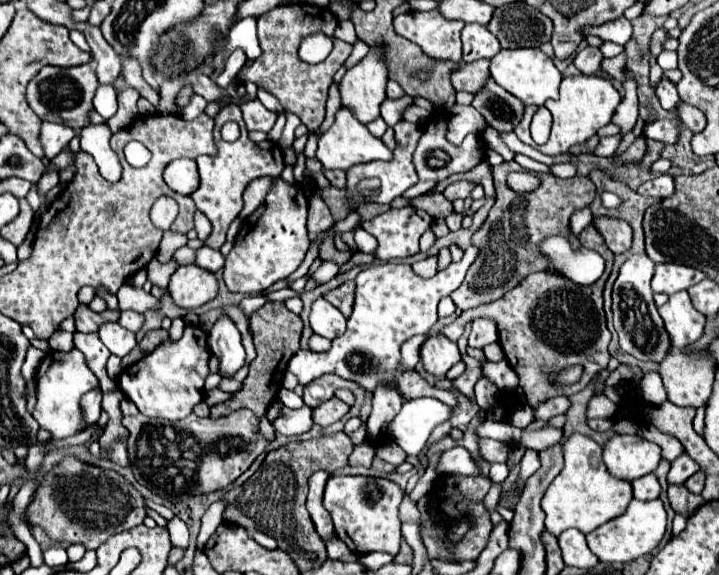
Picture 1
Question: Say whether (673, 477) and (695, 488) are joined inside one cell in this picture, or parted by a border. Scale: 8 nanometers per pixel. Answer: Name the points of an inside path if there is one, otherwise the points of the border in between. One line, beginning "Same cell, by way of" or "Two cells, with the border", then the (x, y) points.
Two cells, with the border (684, 485), (684, 482), (686, 482), (686, 480), (688, 480), (690, 476), (693, 476), (696, 472), (699, 472), (701, 469)

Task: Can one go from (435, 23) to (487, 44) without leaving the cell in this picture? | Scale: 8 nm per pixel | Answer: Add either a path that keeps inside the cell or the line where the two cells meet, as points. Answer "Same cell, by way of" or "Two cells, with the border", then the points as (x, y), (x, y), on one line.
Two cells, with the border (461, 63), (461, 57), (463, 52), (461, 33), (464, 29), (465, 24)

